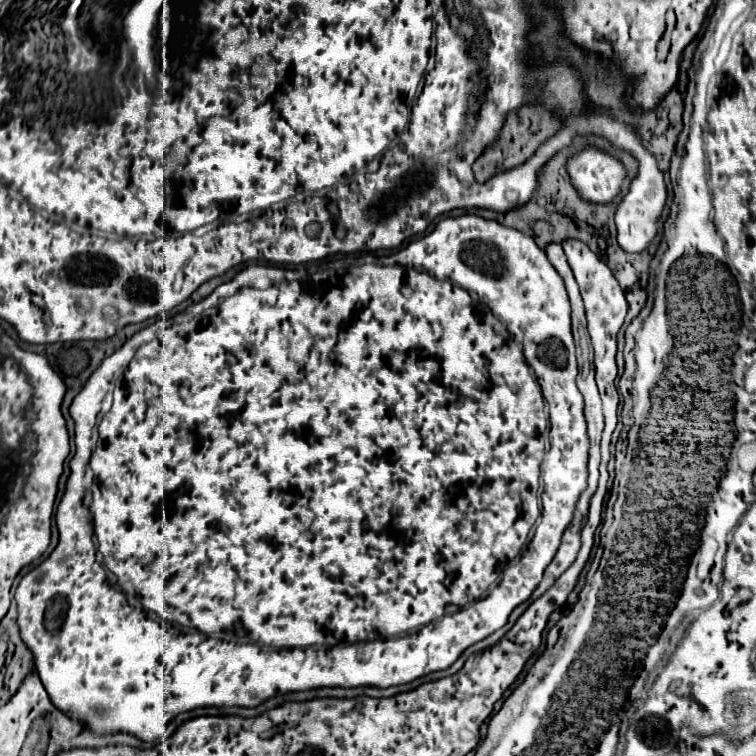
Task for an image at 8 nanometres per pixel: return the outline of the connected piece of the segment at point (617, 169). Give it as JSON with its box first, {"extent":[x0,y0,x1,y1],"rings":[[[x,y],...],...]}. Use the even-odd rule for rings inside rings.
{"extent":[569,148,625,204],"rings":[[[587,148],[569,160],[569,176],[585,200],[607,204],[619,194],[625,168],[613,156]]]}

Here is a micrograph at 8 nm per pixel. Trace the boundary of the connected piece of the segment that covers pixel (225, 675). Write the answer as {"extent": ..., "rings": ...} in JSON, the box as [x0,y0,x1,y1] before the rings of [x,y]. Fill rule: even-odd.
{"extent":[15,214,589,745],"rings":[[[475,214],[445,218],[431,234],[403,248],[403,264],[347,266],[343,260],[319,260],[291,268],[253,264],[241,270],[231,282],[215,288],[203,302],[189,306],[183,318],[183,322],[173,322],[159,334],[153,329],[155,324],[137,332],[99,364],[69,408],[75,420],[77,452],[69,462],[73,474],[67,478],[65,494],[55,516],[59,544],[45,562],[21,578],[15,592],[21,638],[33,654],[35,670],[57,710],[95,734],[125,732],[153,745],[167,738],[165,728],[177,714],[197,708],[257,708],[265,700],[277,696],[277,692],[363,686],[389,688],[409,684],[425,674],[449,668],[465,648],[507,624],[513,608],[525,602],[537,588],[543,570],[561,544],[561,536],[573,518],[577,498],[587,486],[589,458],[583,396],[575,386],[577,362],[571,336],[569,298],[563,278],[531,236],[523,236],[513,228],[483,220]],[[119,362],[124,366],[128,362],[129,366],[123,380],[115,382],[115,374],[121,371]],[[547,422],[551,424],[551,450],[545,456],[543,432]],[[539,466],[543,476],[541,522],[519,564],[501,568],[521,554],[529,530],[539,518],[527,516],[531,510],[537,512]],[[90,479],[93,479],[91,512],[83,506],[83,480]],[[93,530],[97,548],[103,554],[103,564],[115,574],[117,586],[127,594],[131,606],[125,594],[117,592],[107,582],[105,568],[95,562]],[[137,608],[161,616],[165,620],[163,628],[161,622],[149,620]],[[173,624],[197,632],[179,634]]]}

